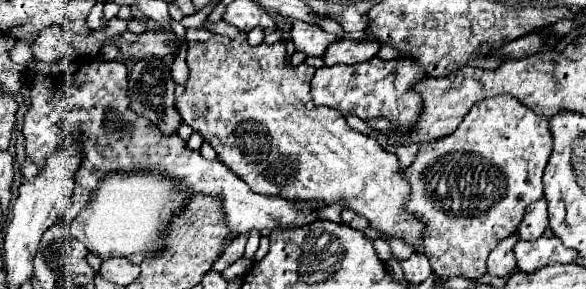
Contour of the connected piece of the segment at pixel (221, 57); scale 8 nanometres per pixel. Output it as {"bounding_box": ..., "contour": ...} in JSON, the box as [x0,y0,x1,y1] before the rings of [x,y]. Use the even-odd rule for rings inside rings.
{"bounding_box":[175,33,421,245],"contour":[[[239,33],[233,39],[213,35],[209,41],[189,43],[187,67],[189,79],[185,83],[185,93],[175,99],[175,109],[181,119],[217,151],[217,157],[253,191],[289,199],[309,197],[309,201],[321,197],[325,205],[333,205],[343,197],[349,209],[367,217],[369,227],[389,237],[399,237],[409,245],[421,243],[421,223],[409,217],[403,209],[409,195],[409,183],[405,181],[403,171],[399,171],[395,153],[385,151],[375,137],[353,131],[345,117],[335,109],[313,103],[309,83],[315,67],[307,63],[301,63],[299,67],[289,65],[283,43],[261,43],[259,47],[251,47],[245,33]]]}

